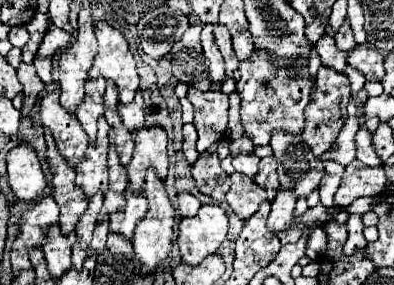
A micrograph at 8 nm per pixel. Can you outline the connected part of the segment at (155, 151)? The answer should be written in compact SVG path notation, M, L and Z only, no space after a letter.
M141 128L135 132L135 152L131 162L127 164L129 184L135 194L143 192L145 174L149 168L157 172L159 178L167 176L167 134L163 128Z

